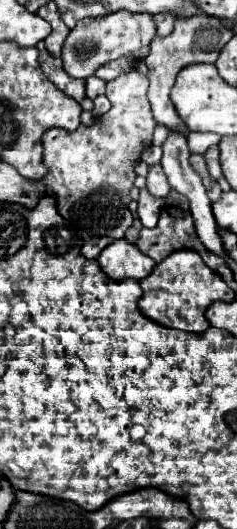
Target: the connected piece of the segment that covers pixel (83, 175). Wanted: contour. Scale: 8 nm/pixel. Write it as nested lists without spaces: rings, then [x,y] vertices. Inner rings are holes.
[[[137,70],[117,76],[107,82],[107,98],[111,102],[111,110],[99,118],[91,126],[79,126],[75,132],[65,132],[61,128],[51,128],[43,136],[43,164],[47,166],[47,174],[43,178],[45,186],[55,192],[59,214],[73,224],[77,234],[83,238],[83,254],[85,258],[97,258],[99,252],[111,242],[123,238],[125,230],[131,226],[133,218],[129,212],[129,190],[135,182],[133,166],[139,162],[143,148],[153,140],[155,118],[147,100],[147,76],[141,76]]]

